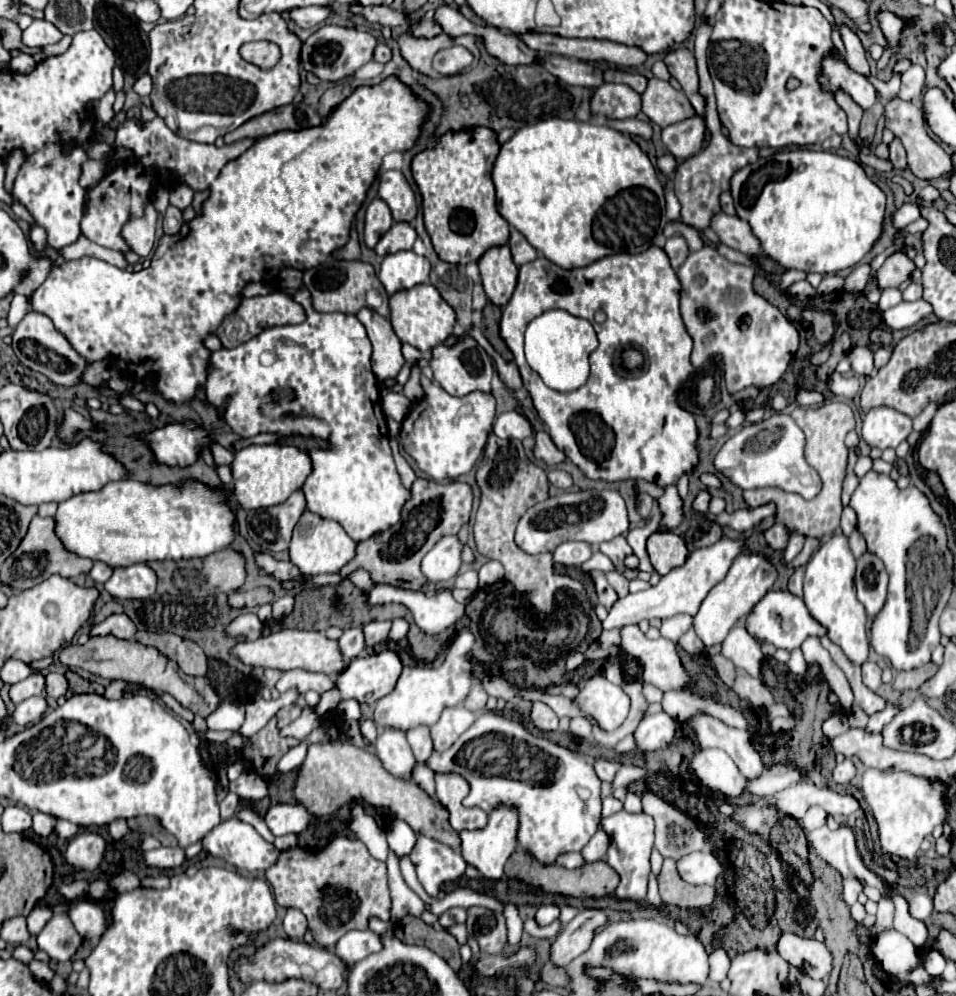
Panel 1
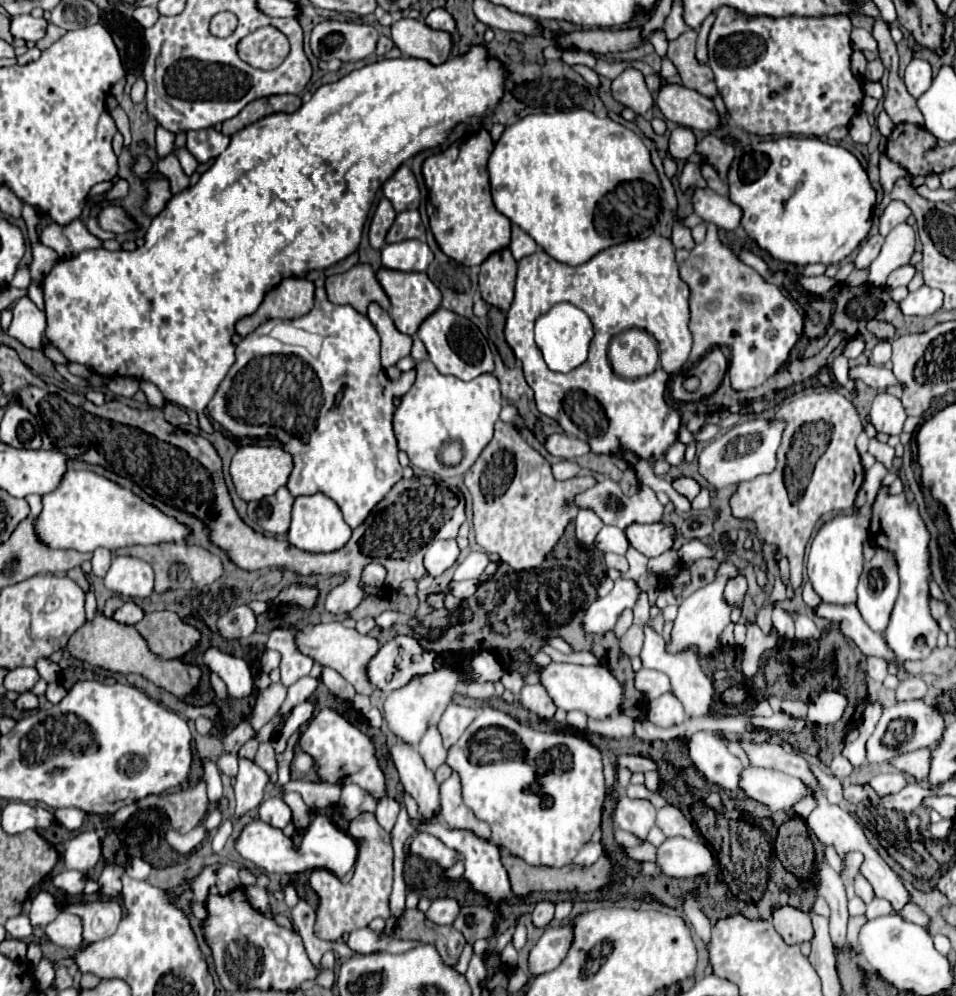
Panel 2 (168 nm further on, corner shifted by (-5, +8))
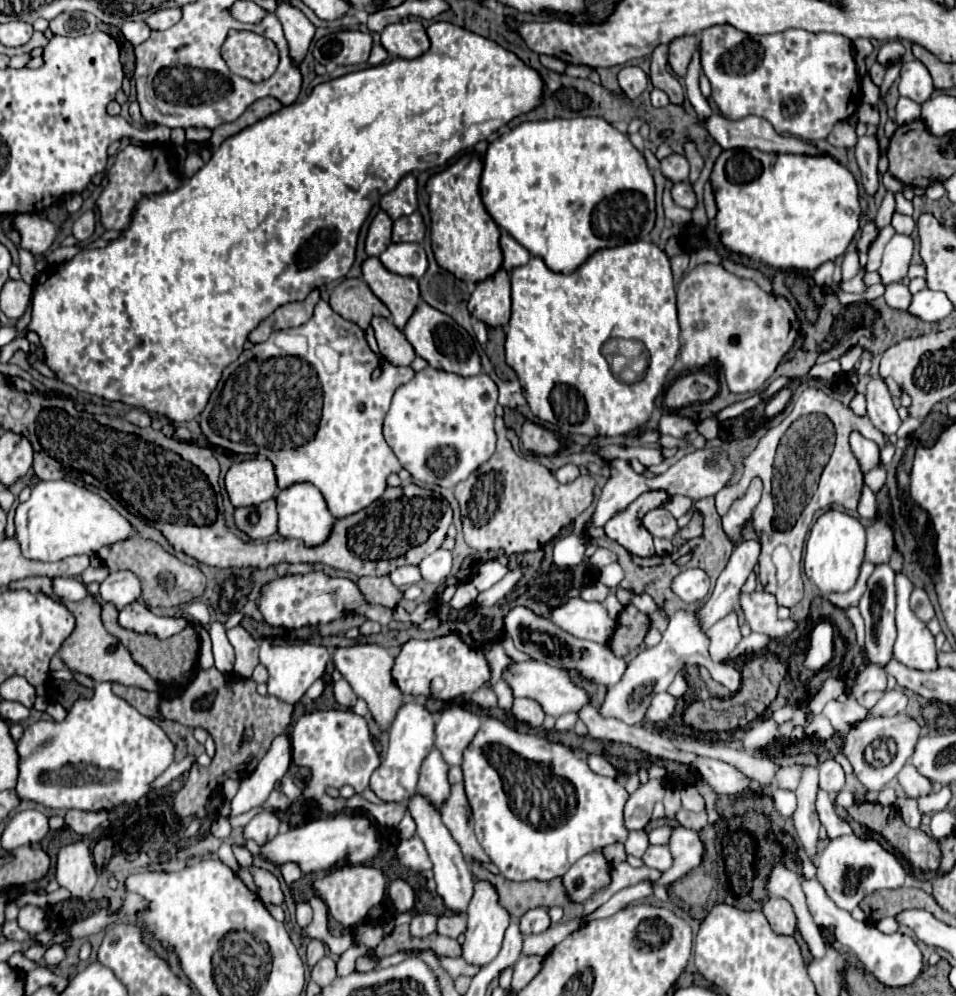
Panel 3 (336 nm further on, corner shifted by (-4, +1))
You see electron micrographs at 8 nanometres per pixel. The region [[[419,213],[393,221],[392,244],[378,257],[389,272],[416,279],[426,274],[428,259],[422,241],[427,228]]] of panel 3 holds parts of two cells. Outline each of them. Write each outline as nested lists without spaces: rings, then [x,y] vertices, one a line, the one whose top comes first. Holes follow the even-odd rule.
[[[419,211],[402,216],[392,224],[392,243],[422,243],[426,225]]]
[[[392,243],[378,260],[389,272],[421,279],[426,274],[428,259],[422,243]]]

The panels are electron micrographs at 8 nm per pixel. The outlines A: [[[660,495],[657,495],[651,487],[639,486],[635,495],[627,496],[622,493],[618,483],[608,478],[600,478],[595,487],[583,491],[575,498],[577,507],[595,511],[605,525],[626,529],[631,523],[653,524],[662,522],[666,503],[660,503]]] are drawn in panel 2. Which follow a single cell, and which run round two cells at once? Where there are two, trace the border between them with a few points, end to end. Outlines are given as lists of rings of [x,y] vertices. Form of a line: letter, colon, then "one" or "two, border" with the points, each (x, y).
A: one

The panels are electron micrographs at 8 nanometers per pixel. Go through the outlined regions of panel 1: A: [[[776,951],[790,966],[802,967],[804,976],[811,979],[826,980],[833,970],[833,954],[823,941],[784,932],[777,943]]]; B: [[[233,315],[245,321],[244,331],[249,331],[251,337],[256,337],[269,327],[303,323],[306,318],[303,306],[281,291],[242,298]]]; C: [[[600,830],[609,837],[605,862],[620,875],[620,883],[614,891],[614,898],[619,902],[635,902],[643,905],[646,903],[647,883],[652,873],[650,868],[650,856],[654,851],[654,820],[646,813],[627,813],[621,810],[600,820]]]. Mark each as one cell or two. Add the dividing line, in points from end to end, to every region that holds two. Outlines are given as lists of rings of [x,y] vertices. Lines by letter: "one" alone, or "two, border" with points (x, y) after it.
A: one
B: one
C: one

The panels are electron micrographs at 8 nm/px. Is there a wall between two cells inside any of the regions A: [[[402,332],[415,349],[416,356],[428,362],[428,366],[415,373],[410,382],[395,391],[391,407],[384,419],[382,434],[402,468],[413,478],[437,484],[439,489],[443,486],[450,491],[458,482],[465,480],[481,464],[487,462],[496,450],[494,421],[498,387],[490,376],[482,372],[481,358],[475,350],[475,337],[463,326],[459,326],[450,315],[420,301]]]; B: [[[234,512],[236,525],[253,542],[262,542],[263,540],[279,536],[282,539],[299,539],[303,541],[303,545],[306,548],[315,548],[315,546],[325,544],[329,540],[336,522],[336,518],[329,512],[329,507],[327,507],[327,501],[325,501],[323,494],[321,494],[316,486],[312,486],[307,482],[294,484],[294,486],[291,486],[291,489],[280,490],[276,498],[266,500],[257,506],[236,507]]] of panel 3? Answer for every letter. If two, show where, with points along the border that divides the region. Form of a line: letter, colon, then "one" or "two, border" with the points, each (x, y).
A: two, border (428, 365), (460, 376), (482, 372)
B: two, border (276, 498), (278, 517), (278, 535)

